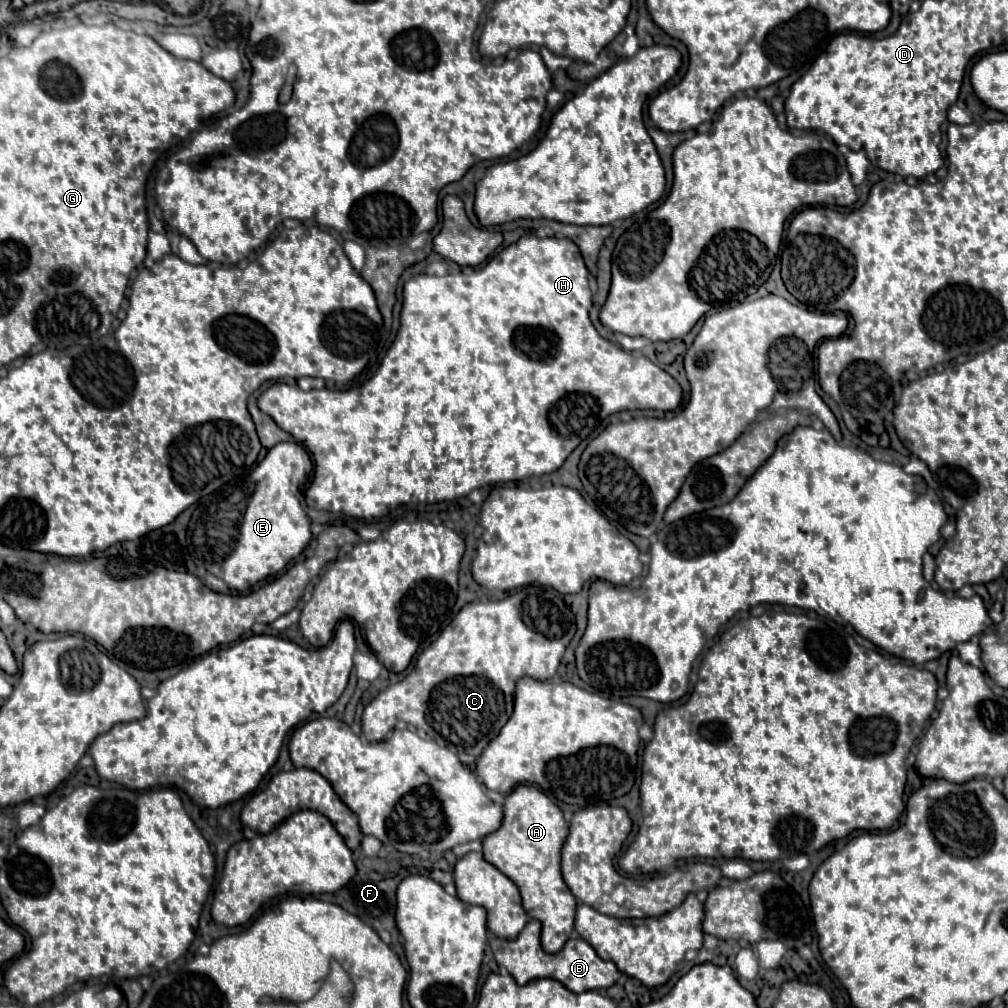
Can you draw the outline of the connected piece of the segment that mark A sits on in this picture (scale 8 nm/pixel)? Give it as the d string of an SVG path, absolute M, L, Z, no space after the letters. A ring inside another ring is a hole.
M519 786L505 798L505 818L497 832L485 836L483 856L511 878L523 898L525 912L543 924L541 946L547 954L559 952L573 934L577 900L561 876L561 848L569 836L563 812L539 788Z

